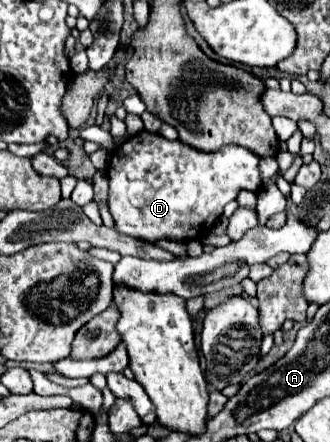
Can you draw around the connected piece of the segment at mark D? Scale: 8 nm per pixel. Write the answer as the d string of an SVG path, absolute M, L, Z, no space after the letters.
M142 131L138 135L132 135L124 145L120 145L110 155L110 163L106 169L108 183L110 183L108 209L114 217L116 231L150 243L160 241L164 237L176 241L198 239L214 227L214 223L224 211L224 205L236 201L240 191L248 189L256 193L262 187L258 161L260 159L254 153L238 145L226 145L218 153L202 153L198 149L190 149L188 145L182 145L182 141L168 141L160 133Z

